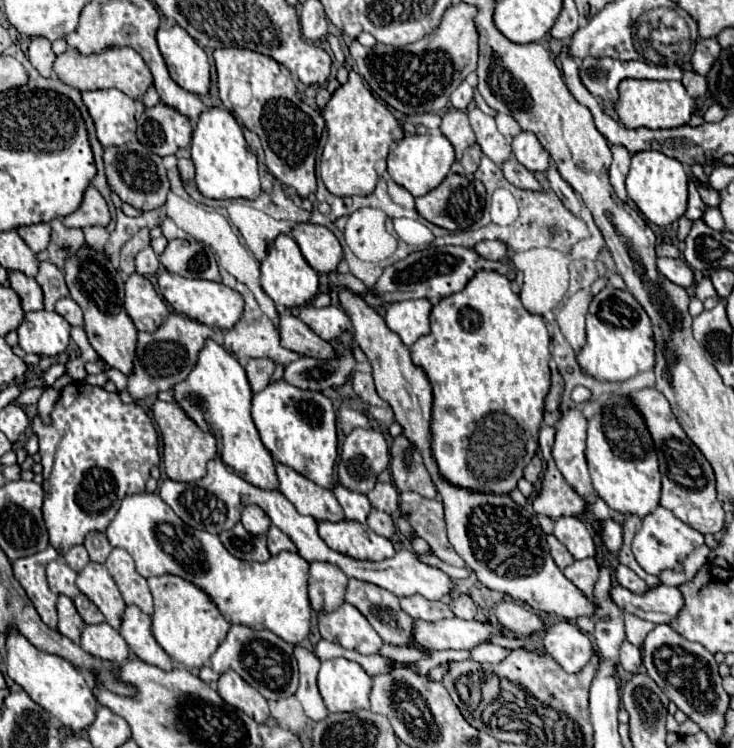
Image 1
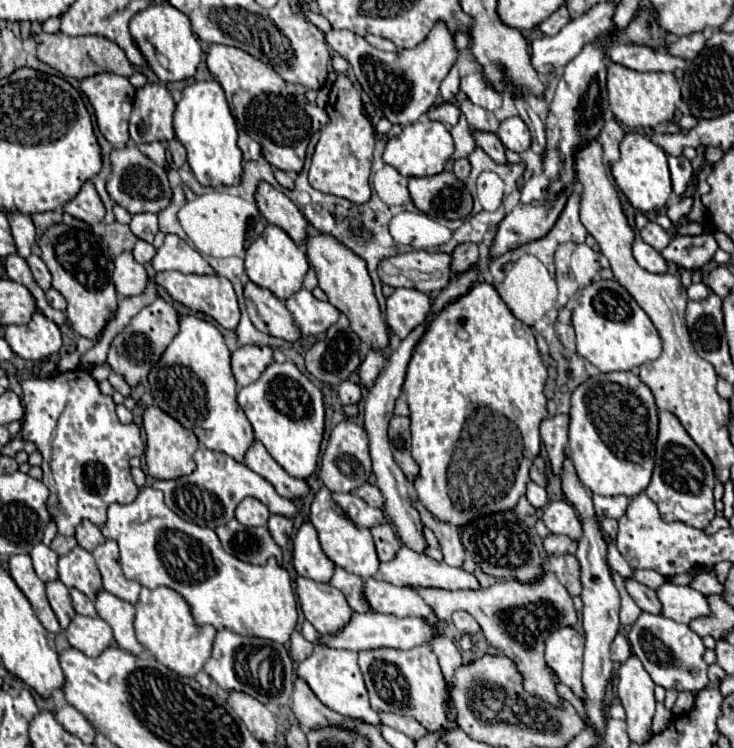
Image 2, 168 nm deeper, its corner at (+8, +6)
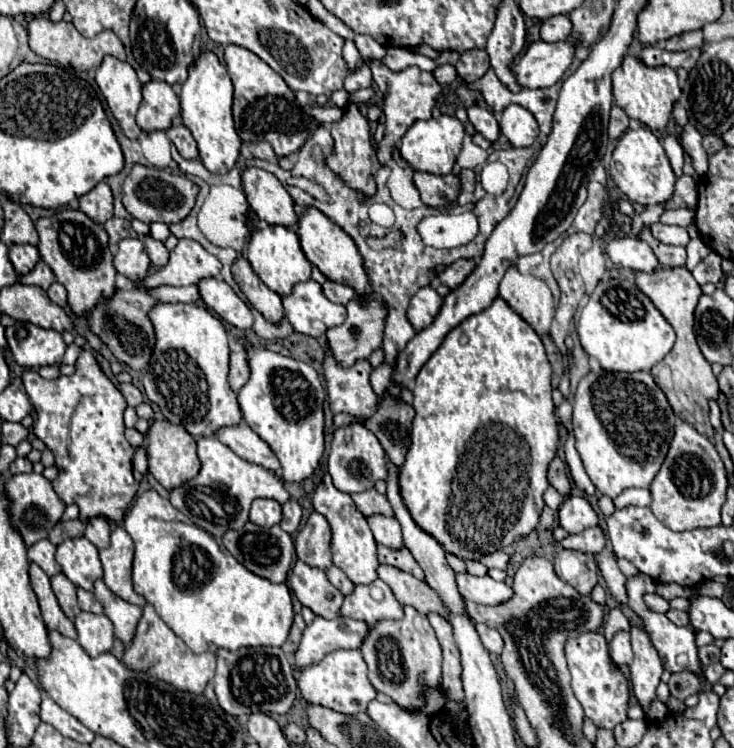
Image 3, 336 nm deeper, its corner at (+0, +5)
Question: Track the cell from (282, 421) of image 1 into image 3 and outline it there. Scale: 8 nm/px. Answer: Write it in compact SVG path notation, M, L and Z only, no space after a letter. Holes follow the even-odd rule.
M249 348L251 378L239 390L237 400L243 420L271 446L283 466L285 482L303 482L313 476L323 456L323 402L325 390L313 366L277 352Z

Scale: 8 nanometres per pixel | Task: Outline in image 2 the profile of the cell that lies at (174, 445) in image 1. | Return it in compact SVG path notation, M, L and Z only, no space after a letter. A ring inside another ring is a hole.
M149 407L143 415L143 427L145 427L145 439L147 439L147 447L145 447L145 469L153 479L177 479L183 477L187 473L193 473L195 469L195 461L193 461L193 453L199 447L197 437L183 429L183 425L179 425L179 421L175 421L173 417L167 417L167 413L163 413L159 407Z

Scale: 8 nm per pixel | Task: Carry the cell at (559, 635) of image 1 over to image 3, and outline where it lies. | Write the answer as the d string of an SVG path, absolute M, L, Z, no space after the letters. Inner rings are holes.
M587 632L577 638L569 638L565 642L565 656L571 672L571 688L575 698L581 702L585 716L595 722L599 728L615 728L619 722L627 718L627 702L629 702L629 682L621 670L611 668L607 642L601 632Z

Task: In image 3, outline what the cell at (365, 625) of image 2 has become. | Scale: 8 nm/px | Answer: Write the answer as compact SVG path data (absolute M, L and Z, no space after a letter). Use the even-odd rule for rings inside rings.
M317 616L303 632L303 640L295 652L295 666L305 668L335 650L357 650L363 644L363 638L367 638L367 630L371 630L371 626L355 618L339 616L325 620Z

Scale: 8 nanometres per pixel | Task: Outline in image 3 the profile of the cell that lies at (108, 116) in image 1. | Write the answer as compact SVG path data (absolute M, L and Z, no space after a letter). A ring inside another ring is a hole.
M105 56L101 66L97 68L95 82L125 136L131 140L139 138L141 128L135 124L135 114L141 102L141 82L137 80L131 64L121 62L115 56Z

